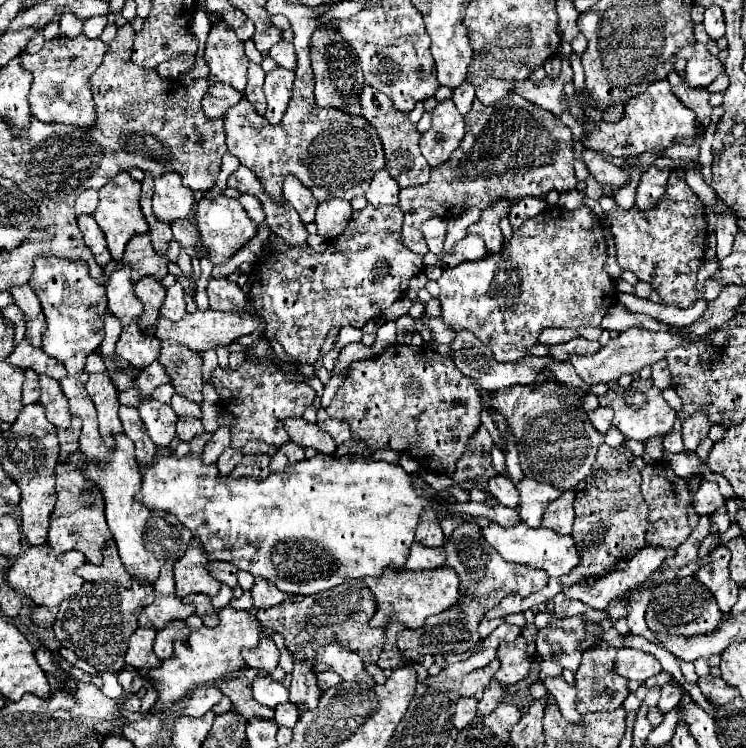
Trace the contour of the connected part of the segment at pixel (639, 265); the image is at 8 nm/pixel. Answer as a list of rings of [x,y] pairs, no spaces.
[[[674,170],[668,178],[666,194],[660,198],[660,204],[652,210],[622,210],[618,206],[608,214],[610,228],[618,248],[616,258],[620,268],[632,270],[638,276],[638,280],[650,282],[654,290],[662,296],[664,304],[676,308],[690,308],[698,298],[698,264],[704,256],[704,236],[708,232],[706,208],[684,178],[686,170]]]

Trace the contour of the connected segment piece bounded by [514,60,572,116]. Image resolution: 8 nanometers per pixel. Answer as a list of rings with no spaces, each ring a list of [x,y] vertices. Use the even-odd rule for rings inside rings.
[[[562,60],[562,72],[558,74],[558,78],[544,78],[540,82],[532,82],[532,80],[524,80],[520,84],[514,86],[514,92],[524,96],[526,100],[542,106],[544,110],[562,116],[562,112],[566,110],[566,94],[564,94],[564,84],[572,82],[572,68],[568,60]]]

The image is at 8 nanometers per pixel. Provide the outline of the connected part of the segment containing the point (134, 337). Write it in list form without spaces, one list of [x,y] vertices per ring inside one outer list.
[[[134,320],[134,324],[122,330],[120,340],[116,344],[116,352],[120,358],[128,360],[134,368],[142,370],[158,358],[160,342],[154,336],[144,334],[144,330],[140,330],[138,322]]]

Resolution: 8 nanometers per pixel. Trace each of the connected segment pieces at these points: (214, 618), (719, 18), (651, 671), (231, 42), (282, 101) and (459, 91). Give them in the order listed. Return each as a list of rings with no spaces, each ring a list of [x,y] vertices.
[[[190,594],[184,598],[184,602],[192,602],[196,604],[196,614],[202,616],[206,626],[216,626],[218,624],[218,612],[212,606],[212,598],[206,594]]]
[[[710,6],[704,12],[704,28],[710,38],[718,40],[724,36],[724,12],[720,6]]]
[[[620,648],[616,654],[616,672],[628,680],[646,682],[650,676],[662,672],[662,666],[652,654],[634,648]]]
[[[216,22],[210,28],[204,60],[220,82],[230,84],[236,90],[244,90],[246,86],[246,68],[248,60],[244,56],[244,42],[238,40],[236,32],[226,26],[226,22]]]
[[[276,68],[266,74],[264,94],[266,94],[268,110],[264,116],[270,124],[280,124],[280,120],[288,108],[290,96],[292,96],[292,88],[294,88],[294,72],[292,70]]]
[[[464,82],[462,86],[458,86],[458,88],[454,90],[452,100],[454,100],[458,112],[460,112],[460,114],[466,114],[466,112],[470,110],[470,106],[472,106],[472,100],[474,100],[474,86],[472,86],[470,82]]]

